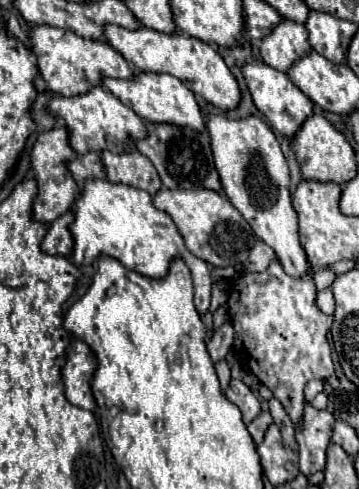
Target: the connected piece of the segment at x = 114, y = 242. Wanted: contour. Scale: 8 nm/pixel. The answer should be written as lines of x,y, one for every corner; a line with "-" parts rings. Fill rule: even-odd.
107,179
85,181
85,187
75,201
75,221
71,225
71,233
75,241
73,261
77,265
91,265
93,261
97,261
97,257
109,255
143,277
163,279
169,273
171,259
183,259
193,275
197,311
203,315
209,309
213,283
209,265
187,251
173,219
153,205
147,191
129,185
115,185

